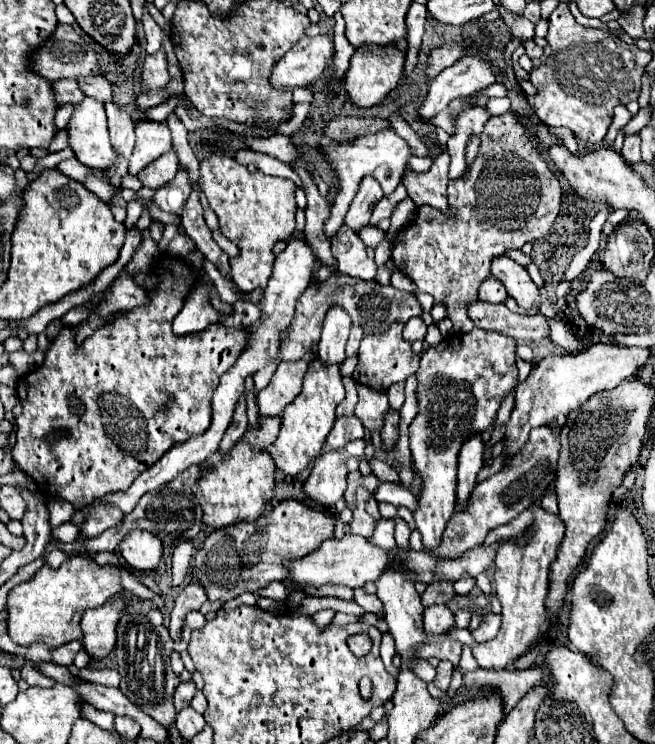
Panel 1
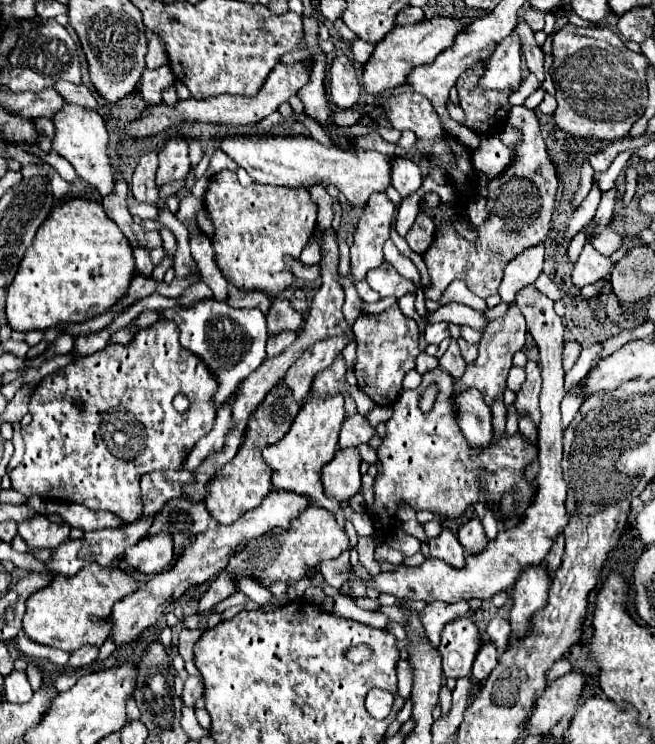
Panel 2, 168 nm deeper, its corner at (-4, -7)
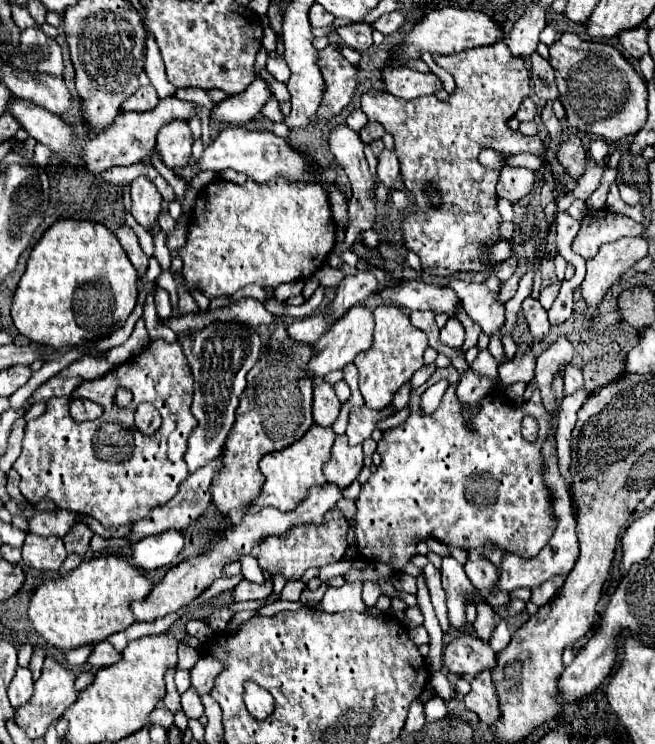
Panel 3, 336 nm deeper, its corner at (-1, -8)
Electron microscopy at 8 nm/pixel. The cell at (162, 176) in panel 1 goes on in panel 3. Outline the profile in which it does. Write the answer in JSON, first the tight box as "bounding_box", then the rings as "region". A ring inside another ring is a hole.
{"bounding_box":[157,120,191,168],"region":[[[175,120],[173,124],[167,124],[165,128],[161,128],[161,132],[157,134],[157,152],[163,160],[163,164],[167,168],[185,168],[185,164],[189,164],[191,160],[191,130],[187,126],[187,122],[183,120]]]}

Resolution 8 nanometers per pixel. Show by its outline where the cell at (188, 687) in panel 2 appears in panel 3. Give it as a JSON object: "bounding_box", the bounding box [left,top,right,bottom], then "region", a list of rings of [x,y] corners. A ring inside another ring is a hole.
{"bounding_box":[189,656,223,696],"region":[[[211,656],[199,658],[199,662],[189,670],[189,674],[191,674],[191,688],[199,696],[209,694],[211,688],[213,688],[213,680],[221,672],[221,668],[223,668],[223,664],[217,658],[211,658]]]}

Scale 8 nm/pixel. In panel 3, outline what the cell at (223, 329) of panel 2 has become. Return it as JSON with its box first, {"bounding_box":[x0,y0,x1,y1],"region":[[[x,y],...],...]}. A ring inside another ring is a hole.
{"bounding_box":[179,320,263,472],"region":[[[235,320],[211,322],[203,330],[179,334],[179,340],[183,338],[185,338],[183,352],[189,360],[189,366],[195,378],[195,398],[193,398],[191,412],[199,422],[199,426],[189,438],[185,462],[189,466],[189,472],[195,472],[197,468],[205,466],[209,460],[219,456],[225,444],[225,438],[229,434],[229,428],[233,428],[235,410],[237,410],[241,392],[245,390],[245,384],[247,384],[247,372],[261,358],[263,340],[253,326],[235,322]]]}

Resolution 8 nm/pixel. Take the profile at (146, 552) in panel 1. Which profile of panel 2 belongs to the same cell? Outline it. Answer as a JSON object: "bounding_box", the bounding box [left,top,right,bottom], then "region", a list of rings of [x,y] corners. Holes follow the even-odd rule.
{"bounding_box":[126,531,174,573],"region":[[[160,531],[156,535],[146,535],[140,543],[128,547],[126,561],[140,573],[160,573],[174,559],[174,541],[172,535]]]}

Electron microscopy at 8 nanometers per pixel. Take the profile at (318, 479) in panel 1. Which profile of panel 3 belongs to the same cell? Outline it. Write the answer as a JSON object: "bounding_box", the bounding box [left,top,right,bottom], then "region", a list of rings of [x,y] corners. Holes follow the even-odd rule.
{"bounding_box":[323,436,363,488],"region":[[[337,436],[333,442],[331,458],[323,466],[323,474],[329,484],[337,484],[339,488],[347,488],[363,468],[363,452],[361,446],[349,446],[345,436]]]}

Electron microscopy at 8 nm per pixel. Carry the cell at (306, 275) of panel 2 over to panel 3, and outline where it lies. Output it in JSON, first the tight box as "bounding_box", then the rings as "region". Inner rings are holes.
{"bounding_box":[315,266,343,286],"region":[[[321,266],[319,272],[315,274],[315,278],[319,280],[321,286],[337,286],[339,280],[343,280],[343,274],[335,268],[329,268],[329,266]]]}

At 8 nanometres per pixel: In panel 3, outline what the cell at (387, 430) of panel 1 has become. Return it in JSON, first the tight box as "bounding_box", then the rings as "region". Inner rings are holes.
{"bounding_box":[355,366,555,570],"region":[[[453,366],[437,368],[421,388],[411,390],[407,420],[385,430],[383,438],[377,442],[381,464],[363,484],[361,494],[357,496],[355,534],[361,556],[369,560],[393,562],[399,570],[413,554],[417,554],[415,542],[431,536],[463,550],[475,550],[485,542],[491,542],[493,546],[499,546],[507,552],[531,558],[539,554],[539,550],[551,538],[555,530],[551,494],[541,482],[541,440],[547,436],[545,430],[549,430],[549,418],[541,400],[541,392],[535,390],[535,406],[531,404],[531,416],[539,424],[539,434],[535,442],[529,442],[521,436],[521,422],[527,416],[525,410],[513,408],[511,400],[501,392],[493,392],[483,400],[479,414],[473,416],[473,432],[469,432],[463,424],[461,406],[455,396],[457,382],[459,374]],[[441,378],[449,380],[445,398],[431,416],[423,416],[419,412],[419,396],[429,384],[435,384]]]}

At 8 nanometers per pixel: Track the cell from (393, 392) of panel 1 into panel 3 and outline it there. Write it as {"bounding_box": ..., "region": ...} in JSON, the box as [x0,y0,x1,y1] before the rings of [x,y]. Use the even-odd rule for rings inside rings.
{"bounding_box":[409,364,435,390],"region":[[[431,364],[431,366],[423,366],[423,368],[419,368],[415,374],[413,374],[413,378],[409,380],[411,382],[411,388],[415,390],[415,388],[419,388],[429,376],[431,376],[431,372],[435,372],[435,366]]]}

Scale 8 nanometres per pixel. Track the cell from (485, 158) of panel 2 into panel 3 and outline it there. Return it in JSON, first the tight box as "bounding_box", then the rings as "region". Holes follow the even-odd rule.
{"bounding_box":[497,166,533,202],"region":[[[505,166],[499,172],[497,180],[497,196],[517,202],[533,188],[533,170],[529,168],[511,168]]]}

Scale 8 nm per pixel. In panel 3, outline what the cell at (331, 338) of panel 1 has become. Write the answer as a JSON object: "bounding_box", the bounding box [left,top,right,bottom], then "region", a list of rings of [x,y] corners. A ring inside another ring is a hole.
{"bounding_box":[313,382,341,426],"region":[[[313,382],[313,420],[321,426],[331,426],[339,414],[341,402],[335,396],[333,384]]]}

